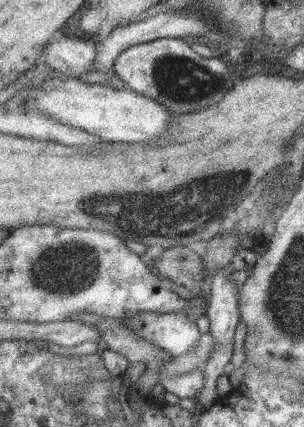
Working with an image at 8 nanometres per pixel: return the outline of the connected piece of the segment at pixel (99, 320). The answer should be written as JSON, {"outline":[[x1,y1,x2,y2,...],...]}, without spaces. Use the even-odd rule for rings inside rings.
{"outline":[[85,312,84,316,74,317,73,320,98,327,98,331,102,333,102,346,122,354,126,358,128,366,142,361,145,367,148,367,146,373,141,375,136,383,136,387,140,387,140,389,127,389,128,395,136,393,138,397,142,397,144,393,148,394,148,389,152,389,157,382,158,368,172,358,160,347,152,345,150,341,144,341,131,329,122,326,117,318,100,317,92,312]]}

